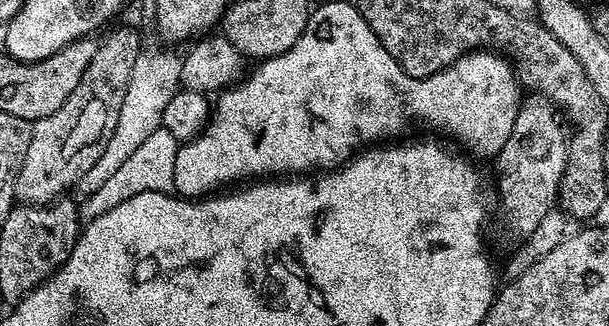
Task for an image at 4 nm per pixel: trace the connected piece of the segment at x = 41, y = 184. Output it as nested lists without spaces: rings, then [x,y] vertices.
[[[124,25],[116,29],[105,41],[101,40],[94,51],[94,59],[90,59],[90,67],[82,71],[82,79],[78,79],[78,87],[70,91],[70,99],[54,111],[54,115],[46,115],[42,119],[31,122],[32,134],[30,147],[26,147],[26,159],[16,177],[17,202],[25,205],[48,205],[67,194],[68,189],[75,190],[80,184],[82,175],[98,163],[98,155],[110,143],[110,135],[114,135],[114,127],[118,123],[118,111],[122,111],[122,99],[126,99],[126,87],[130,87],[130,75],[138,55],[142,52],[140,33],[132,25]]]

